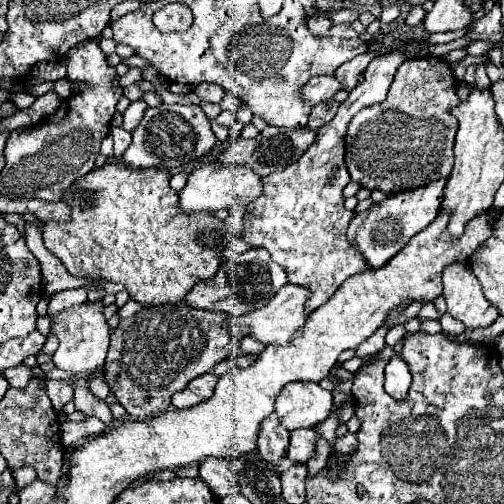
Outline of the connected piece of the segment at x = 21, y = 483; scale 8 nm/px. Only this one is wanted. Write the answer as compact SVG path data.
M17 468L17 470L13 470L13 478L17 484L17 490L23 490L25 486L29 486L37 478L37 474L33 468Z

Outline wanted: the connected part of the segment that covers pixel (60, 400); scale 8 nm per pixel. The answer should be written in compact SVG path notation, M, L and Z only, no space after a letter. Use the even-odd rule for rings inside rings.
M49 380L47 382L47 394L53 402L55 412L61 412L63 406L73 400L73 388L69 386L69 382L59 382L59 380Z

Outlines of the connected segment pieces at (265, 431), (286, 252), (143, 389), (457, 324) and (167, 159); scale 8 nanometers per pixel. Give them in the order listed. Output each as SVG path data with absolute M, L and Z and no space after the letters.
M271 414L267 420L261 422L257 452L265 462L273 464L279 474L291 466L291 460L287 458L287 438L289 438L289 430L281 426L275 414Z
M416 43L393 46L391 50L385 50L375 60L371 60L363 72L363 82L359 82L349 98L341 104L341 112L337 112L331 122L317 130L317 138L307 148L307 154L303 154L299 162L287 166L287 170L265 176L263 194L245 208L243 240L253 248L267 248L271 258L275 258L275 262L287 270L289 282L309 286L313 290L307 300L307 310L311 312L319 304L327 302L347 278L369 270L367 260L363 260L359 250L347 242L347 226L355 218L355 212L349 212L343 206L343 188L351 182L345 166L343 138L349 120L361 108L383 102L393 82L395 70L405 62L405 58L417 56L418 49Z
M187 304L143 308L129 318L121 318L119 326L111 330L111 344L105 364L105 382L109 384L119 404L131 414L131 418L151 418L169 408L171 396L177 390L183 390L193 378L211 372L215 364L219 364L233 350L237 350L243 336L243 330L239 330L239 324L229 314L215 314L213 310L191 310L191 306Z
M445 312L440 317L439 322L442 326L442 331L446 335L461 334L461 332L464 332L466 329L461 321L453 318L448 312Z
M163 104L157 108L147 108L139 126L133 130L133 142L123 152L123 162L131 168L161 168L173 170L205 156L217 142L211 120L201 106L195 104Z

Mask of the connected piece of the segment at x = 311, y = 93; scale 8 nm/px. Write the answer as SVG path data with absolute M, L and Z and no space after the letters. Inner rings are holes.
M315 76L315 78L311 78L311 80L303 86L301 96L303 96L303 100L305 100L307 104L315 106L315 104L319 104L319 102L323 102L323 100L333 98L333 94L335 94L337 90L341 90L341 84L335 80L335 76Z

